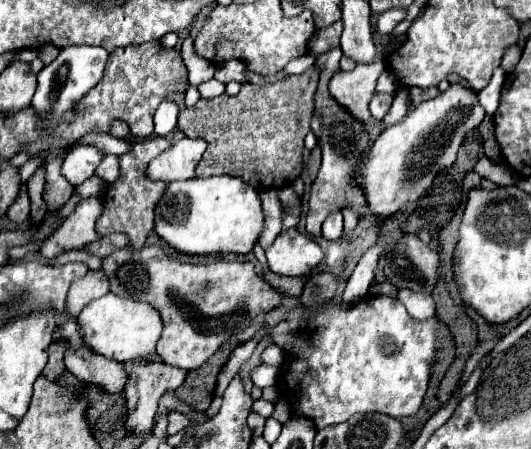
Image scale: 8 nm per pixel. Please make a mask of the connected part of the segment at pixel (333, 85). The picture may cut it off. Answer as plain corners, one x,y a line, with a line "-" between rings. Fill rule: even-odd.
377,49
376,59
372,63
362,63
356,65
352,71
344,73
338,71
336,77
332,77
330,81
330,93
332,97
348,111
352,113
354,119
362,121
368,127
380,127
380,121
376,121
370,111
370,99
374,95
374,87
376,81
380,77
380,73
386,69
384,64
384,53

